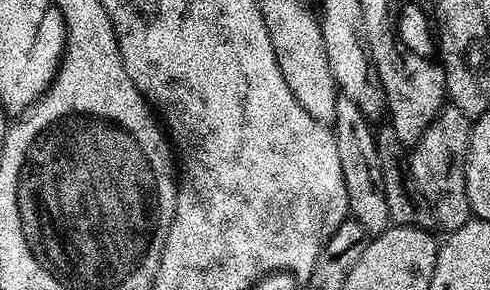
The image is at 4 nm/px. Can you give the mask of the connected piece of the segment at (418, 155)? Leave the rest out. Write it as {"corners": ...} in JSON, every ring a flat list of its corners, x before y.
{"corners":[[451,104,445,105,426,132,413,145,408,156,408,174,421,199,429,206,435,221,446,232,457,230,471,221,469,197,466,196,465,157,469,148,471,119]]}

